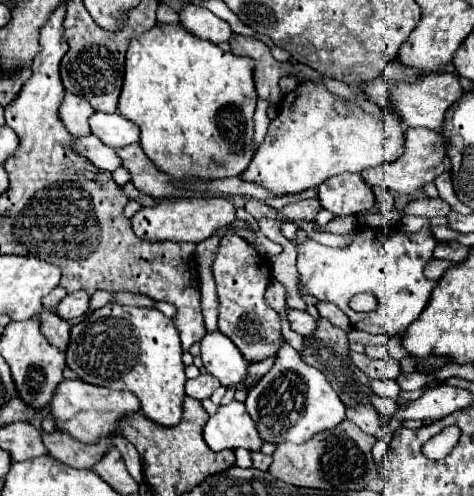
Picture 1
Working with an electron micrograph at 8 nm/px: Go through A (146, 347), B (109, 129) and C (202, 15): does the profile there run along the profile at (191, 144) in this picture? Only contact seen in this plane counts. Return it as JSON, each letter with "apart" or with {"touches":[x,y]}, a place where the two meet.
{"A":"apart","B":{"touches":[133,123]},"C":{"touches":[196,35]}}

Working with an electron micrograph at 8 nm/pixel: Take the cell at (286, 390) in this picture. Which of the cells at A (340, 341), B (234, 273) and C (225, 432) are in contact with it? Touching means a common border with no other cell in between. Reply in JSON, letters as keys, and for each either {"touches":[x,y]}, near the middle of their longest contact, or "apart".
{"A":{"touches":[325,377]},"B":{"touches":[279,346]},"C":{"touches":[253,422]}}

